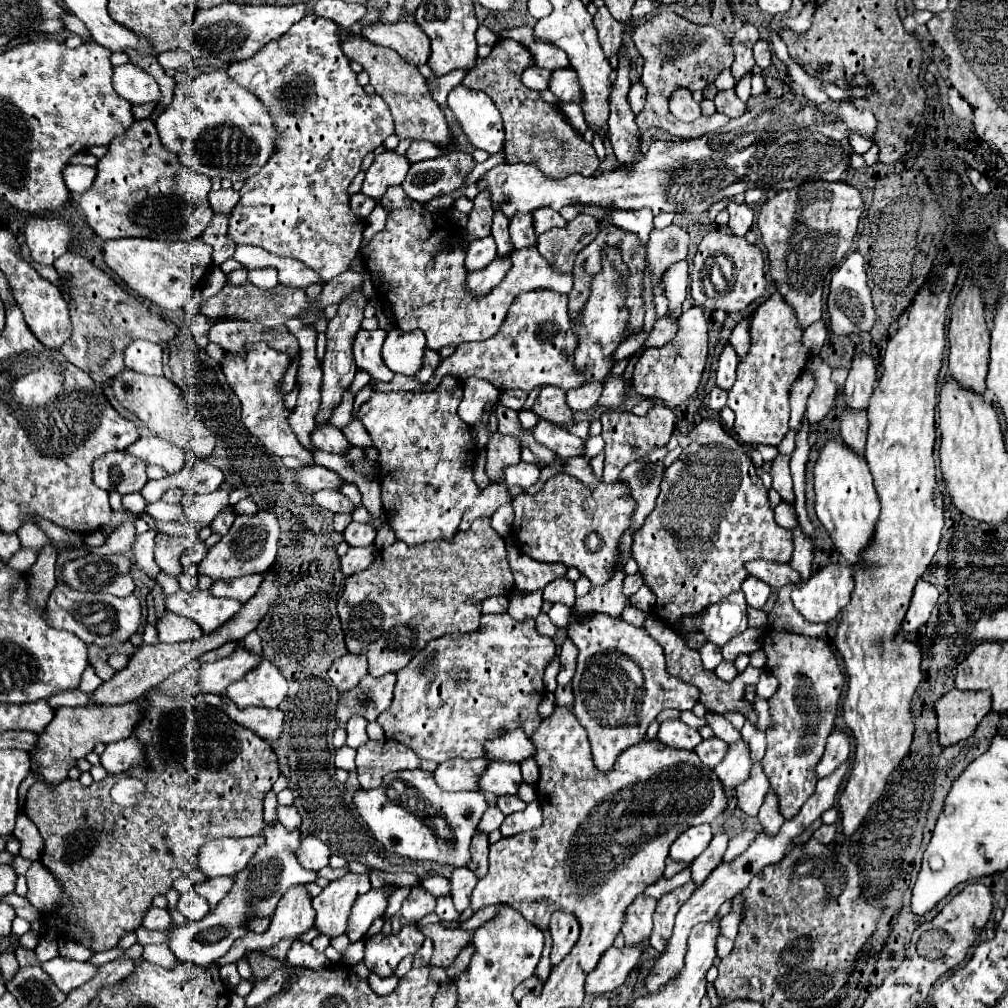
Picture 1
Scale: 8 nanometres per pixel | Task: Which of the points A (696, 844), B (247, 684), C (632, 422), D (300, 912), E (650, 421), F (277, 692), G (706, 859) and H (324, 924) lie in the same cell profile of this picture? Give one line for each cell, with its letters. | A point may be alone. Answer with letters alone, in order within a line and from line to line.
A
B F
C E
D
G
H

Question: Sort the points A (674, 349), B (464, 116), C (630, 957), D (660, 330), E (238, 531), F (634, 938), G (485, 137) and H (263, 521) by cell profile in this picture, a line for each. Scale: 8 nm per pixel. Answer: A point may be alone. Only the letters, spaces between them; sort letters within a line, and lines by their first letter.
A
B G
C
D
E H
F

